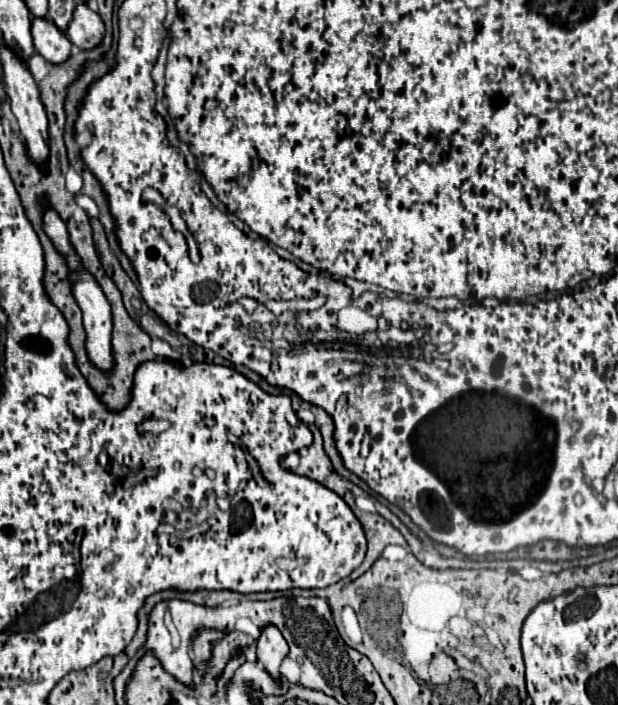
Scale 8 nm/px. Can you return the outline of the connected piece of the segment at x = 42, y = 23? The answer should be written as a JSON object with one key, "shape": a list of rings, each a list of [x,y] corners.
{"shape":[[[32,18],[32,38],[34,48],[52,64],[64,62],[70,56],[68,36],[50,20],[50,18]]]}

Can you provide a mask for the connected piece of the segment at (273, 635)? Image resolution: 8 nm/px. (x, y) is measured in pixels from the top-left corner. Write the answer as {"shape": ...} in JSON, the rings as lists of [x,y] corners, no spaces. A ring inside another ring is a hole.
{"shape":[[[268,624],[262,628],[260,638],[256,640],[256,648],[258,648],[258,662],[272,674],[278,676],[280,672],[280,664],[284,660],[284,656],[288,654],[288,644],[284,640],[284,636],[278,632],[278,628],[274,624]]]}

